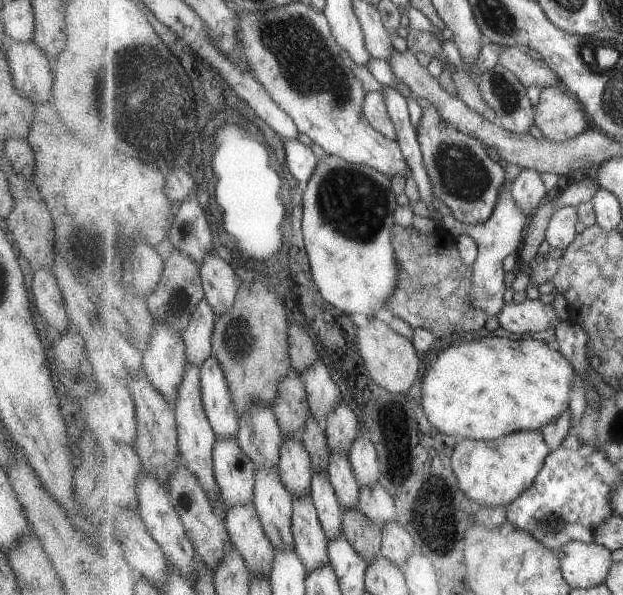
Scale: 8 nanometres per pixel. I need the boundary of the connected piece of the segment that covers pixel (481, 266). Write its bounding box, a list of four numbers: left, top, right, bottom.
[441,182,530,316]

